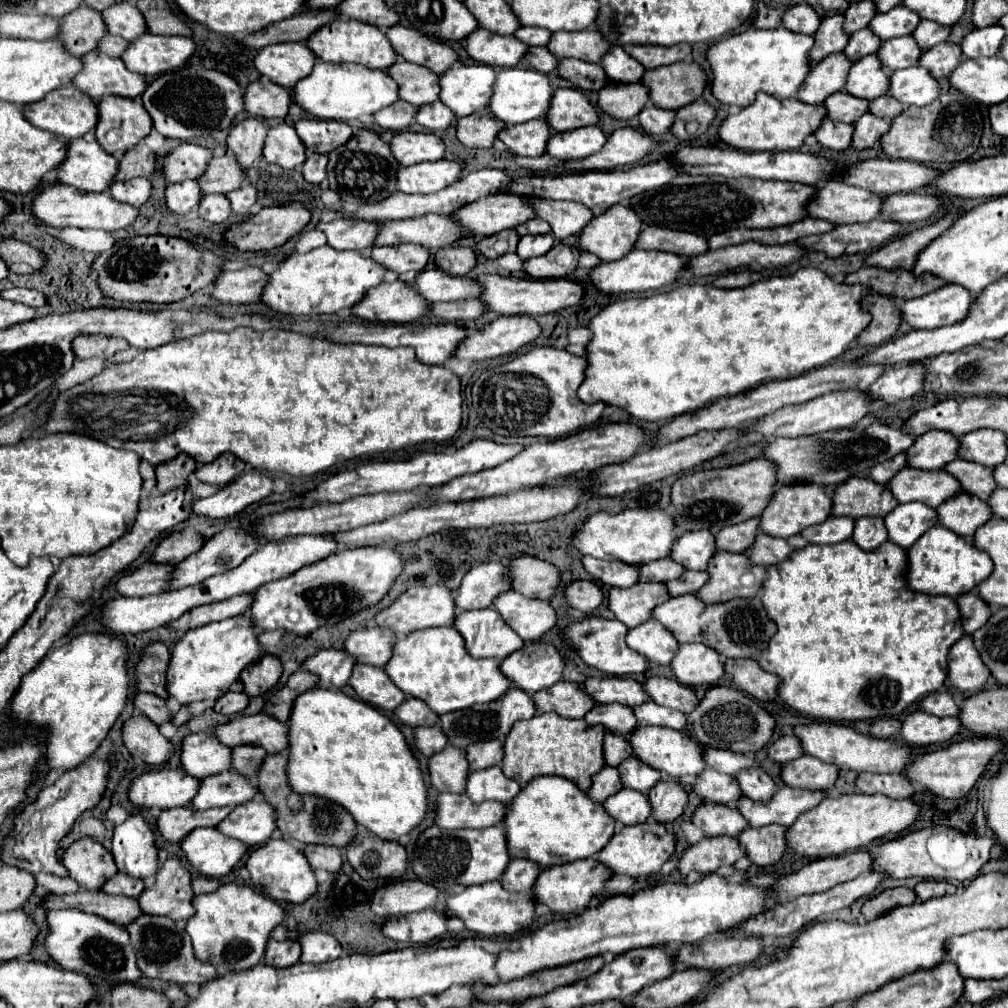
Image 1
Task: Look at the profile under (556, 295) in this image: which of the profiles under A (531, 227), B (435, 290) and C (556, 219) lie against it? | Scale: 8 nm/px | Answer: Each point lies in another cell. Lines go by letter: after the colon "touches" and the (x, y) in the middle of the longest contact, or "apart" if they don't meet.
A: apart
B: touches (481, 287)
C: apart

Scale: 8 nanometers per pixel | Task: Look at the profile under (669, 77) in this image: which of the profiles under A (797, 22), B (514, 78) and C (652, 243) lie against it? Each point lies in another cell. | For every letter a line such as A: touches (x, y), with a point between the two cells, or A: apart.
A: apart
B: apart
C: apart

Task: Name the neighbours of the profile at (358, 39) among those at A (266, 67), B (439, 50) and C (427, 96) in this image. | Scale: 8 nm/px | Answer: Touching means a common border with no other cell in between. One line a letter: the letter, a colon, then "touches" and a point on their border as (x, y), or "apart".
A: touches (311, 51)
B: touches (391, 44)
C: touches (393, 64)

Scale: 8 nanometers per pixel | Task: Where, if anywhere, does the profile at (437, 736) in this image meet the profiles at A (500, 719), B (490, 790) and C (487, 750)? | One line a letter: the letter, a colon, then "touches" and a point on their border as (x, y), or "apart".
A: touches (444, 733)
B: apart
C: apart

